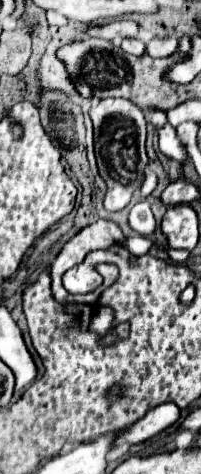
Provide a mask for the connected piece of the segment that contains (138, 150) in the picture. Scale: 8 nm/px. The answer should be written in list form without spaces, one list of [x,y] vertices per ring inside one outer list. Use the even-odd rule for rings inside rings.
[[[104,98],[90,108],[90,120],[94,124],[94,148],[96,148],[98,172],[108,184],[104,208],[110,212],[118,212],[124,206],[128,206],[132,198],[132,190],[140,188],[144,180],[144,168],[148,164],[148,156],[144,148],[146,142],[144,112],[130,100]]]

